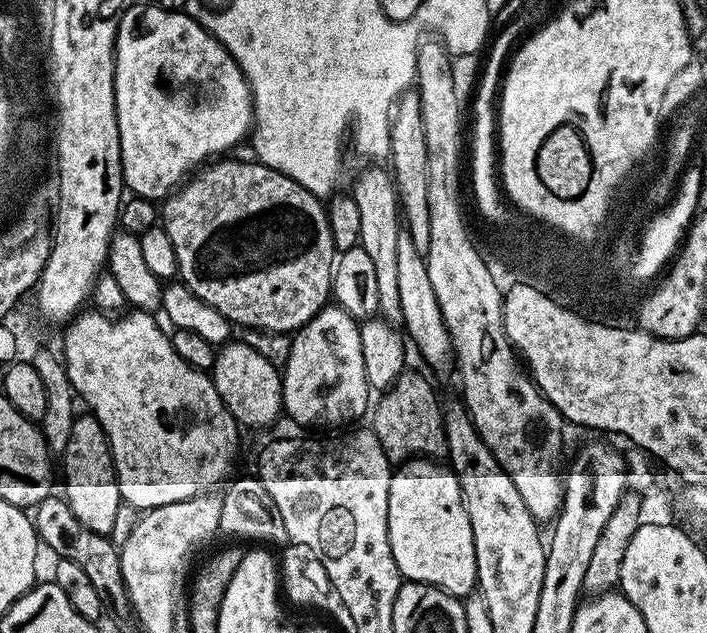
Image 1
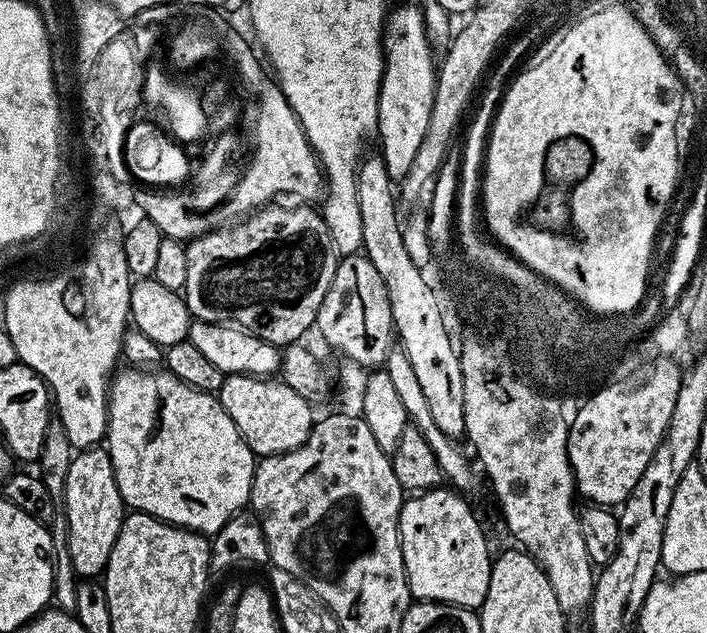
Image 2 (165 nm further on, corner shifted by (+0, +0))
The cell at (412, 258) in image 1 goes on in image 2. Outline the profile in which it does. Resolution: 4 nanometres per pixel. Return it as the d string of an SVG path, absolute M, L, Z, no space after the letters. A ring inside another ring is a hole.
M412 6L412 8L396 8L387 13L386 23L384 25L384 80L380 83L380 105L378 106L378 118L380 119L378 125L378 137L380 136L380 148L378 148L379 155L384 158L384 165L390 174L393 182L400 182L414 163L414 156L418 152L418 148L422 145L423 138L426 137L427 127L430 126L431 110L434 106L436 82L438 75L438 60L432 57L434 53L434 46L428 41L428 31L424 29L424 14L419 7Z

